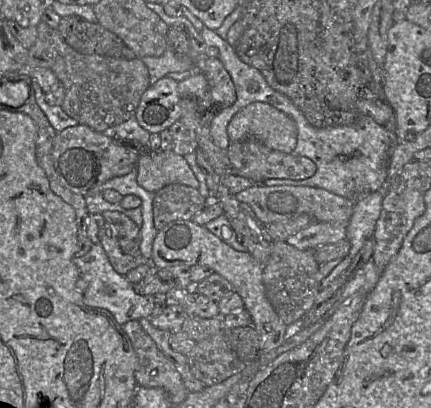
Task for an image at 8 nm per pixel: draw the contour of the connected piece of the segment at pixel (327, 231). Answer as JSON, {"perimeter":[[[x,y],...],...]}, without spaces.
{"perimeter":[[[312,222],[285,241],[300,250],[315,250],[325,244],[339,242],[346,237],[347,224]]]}

